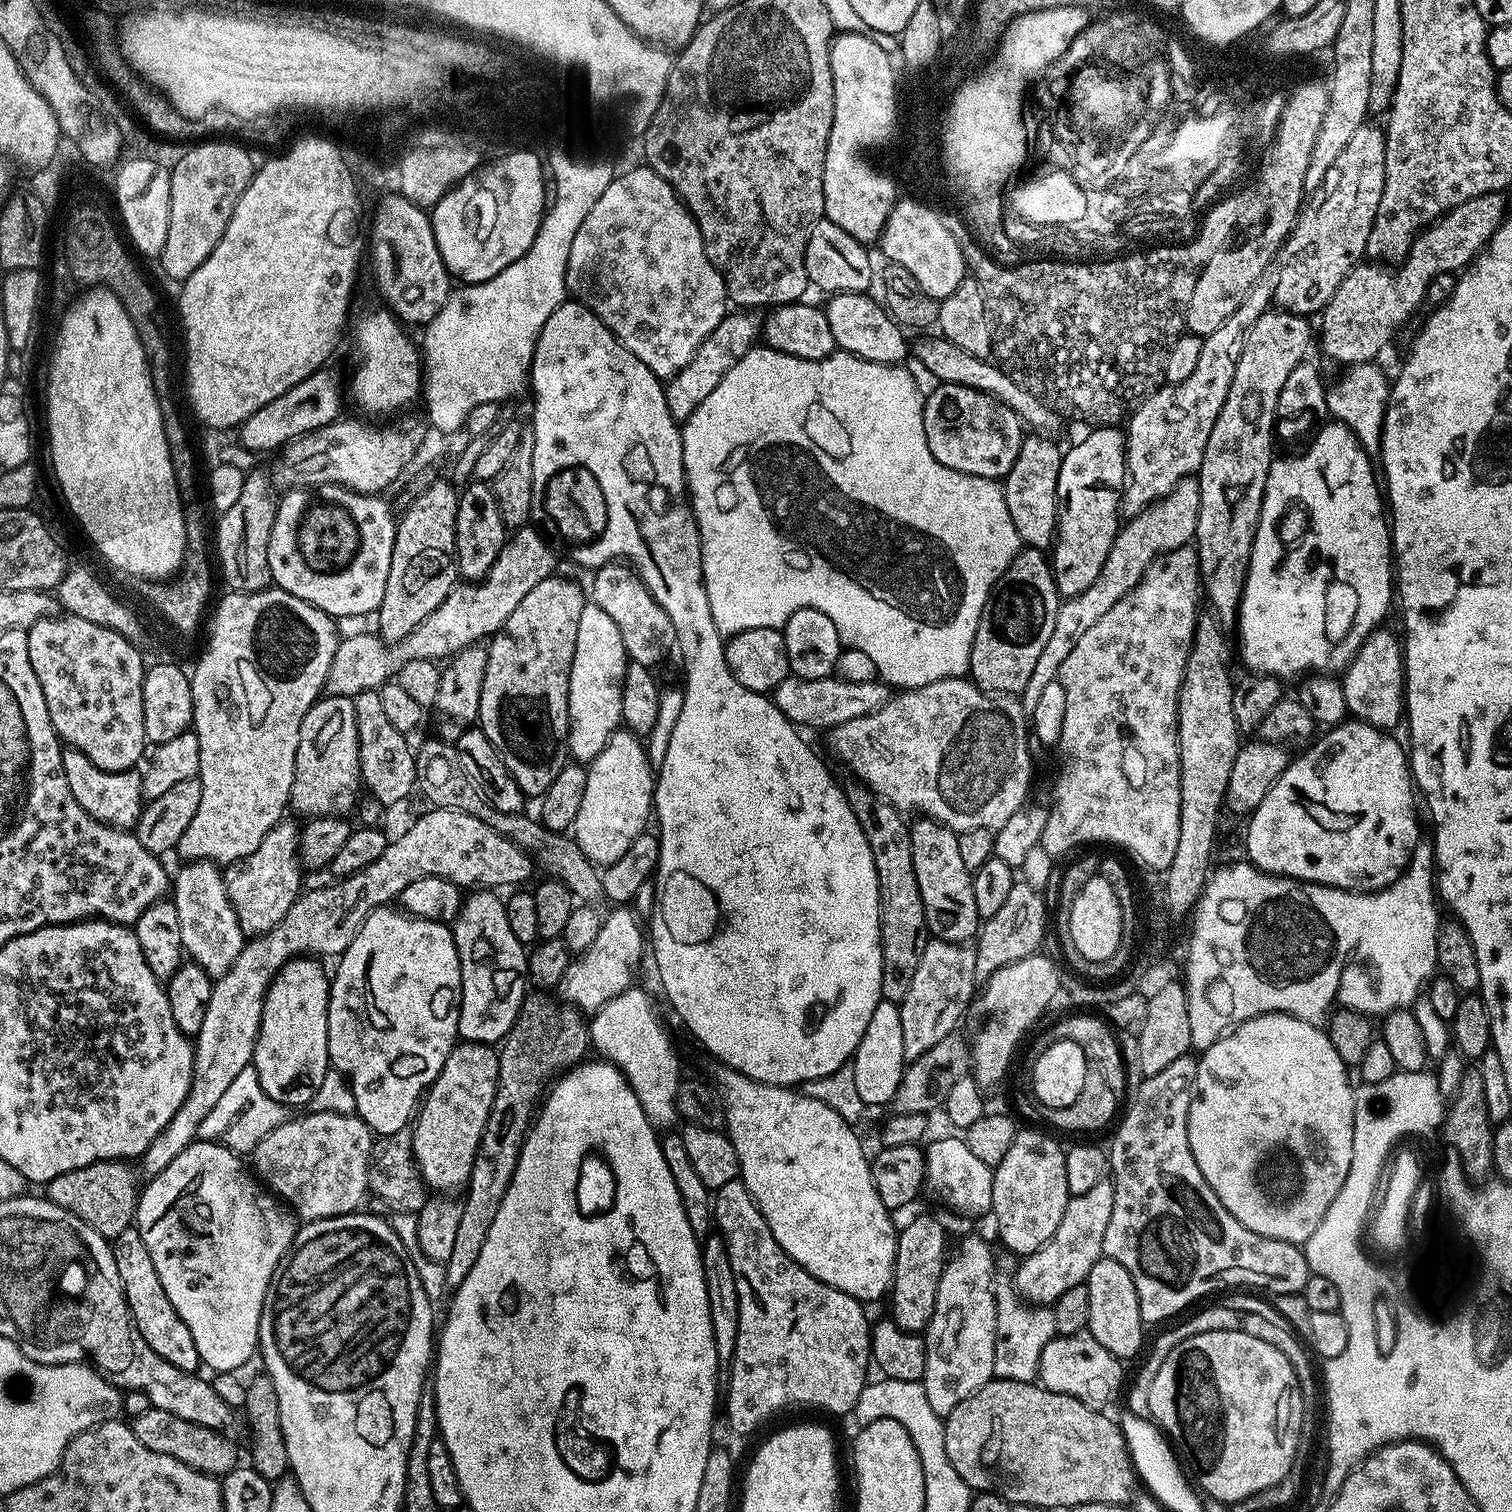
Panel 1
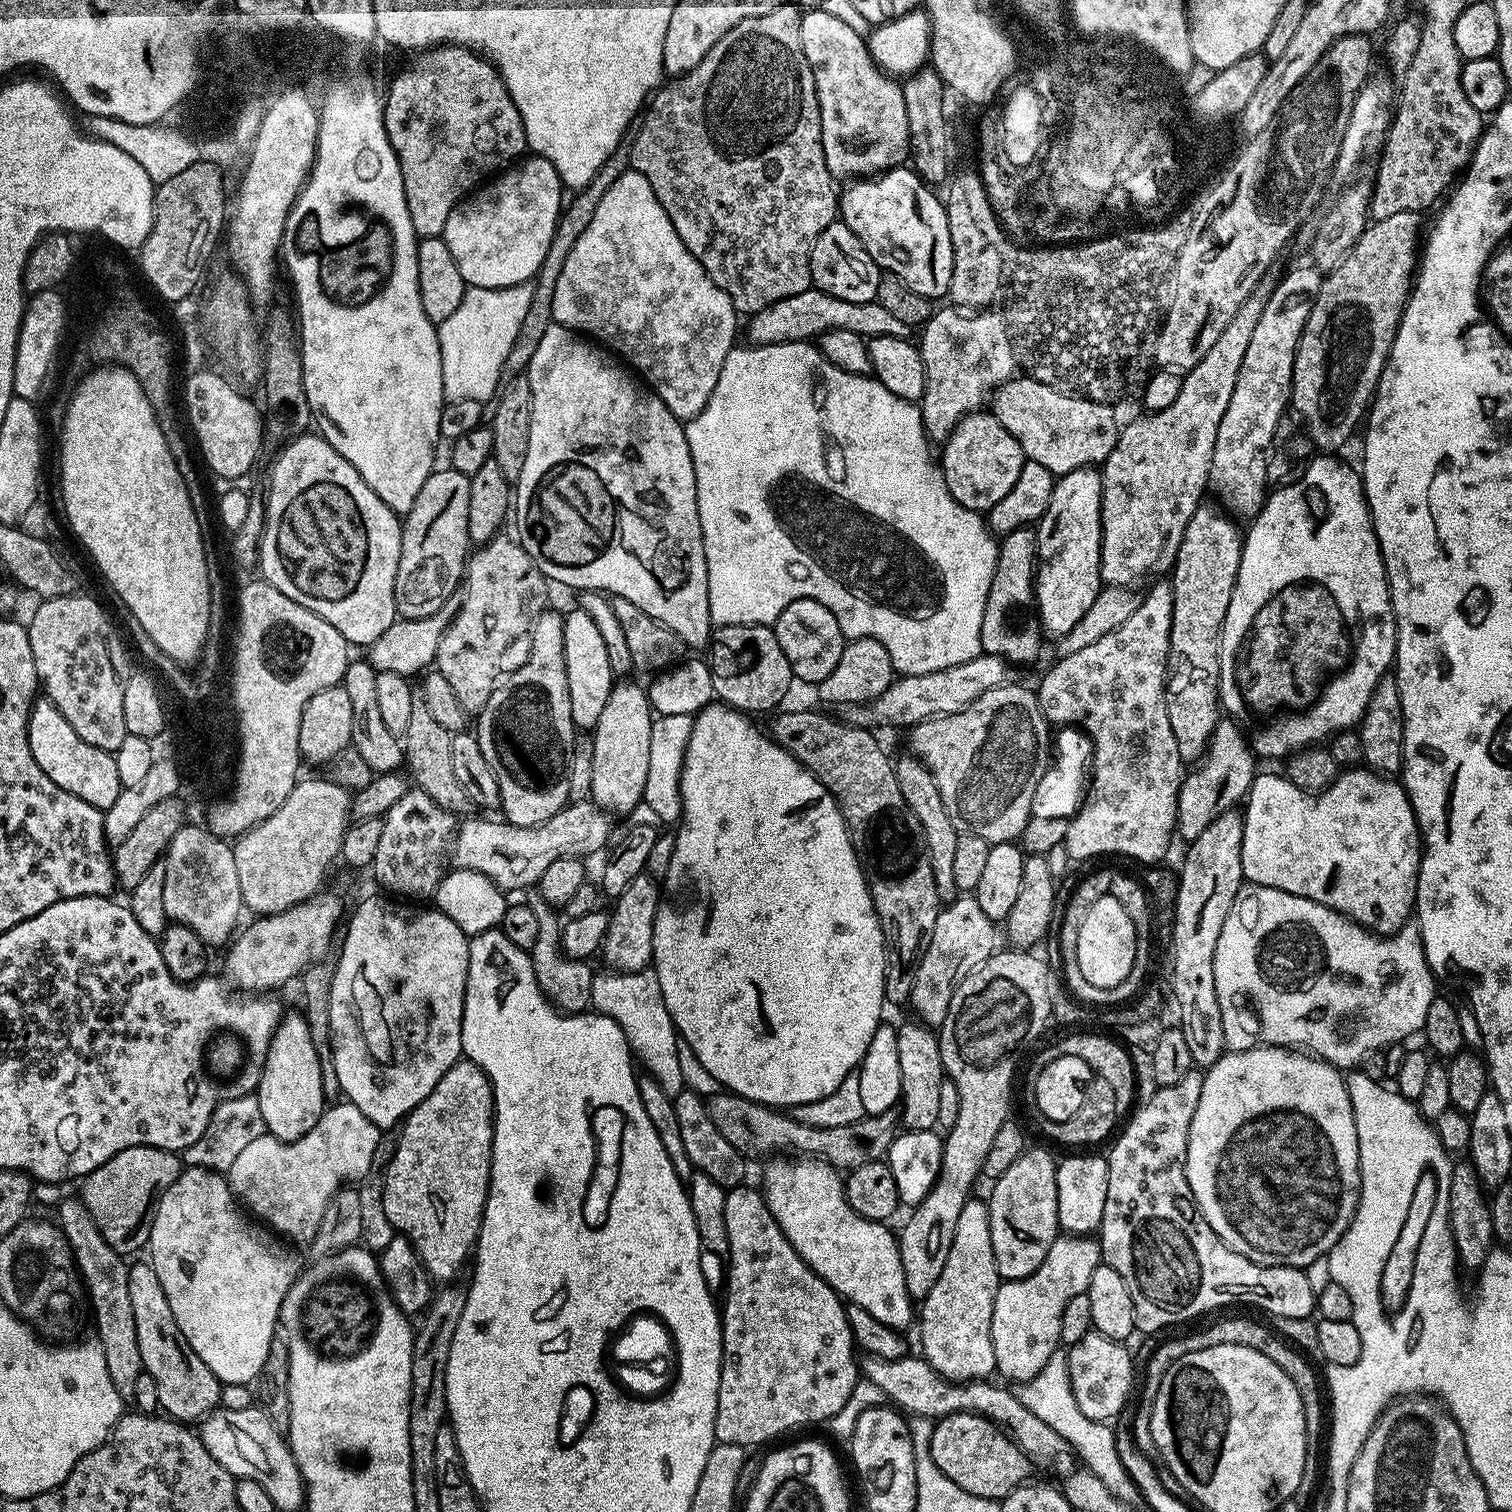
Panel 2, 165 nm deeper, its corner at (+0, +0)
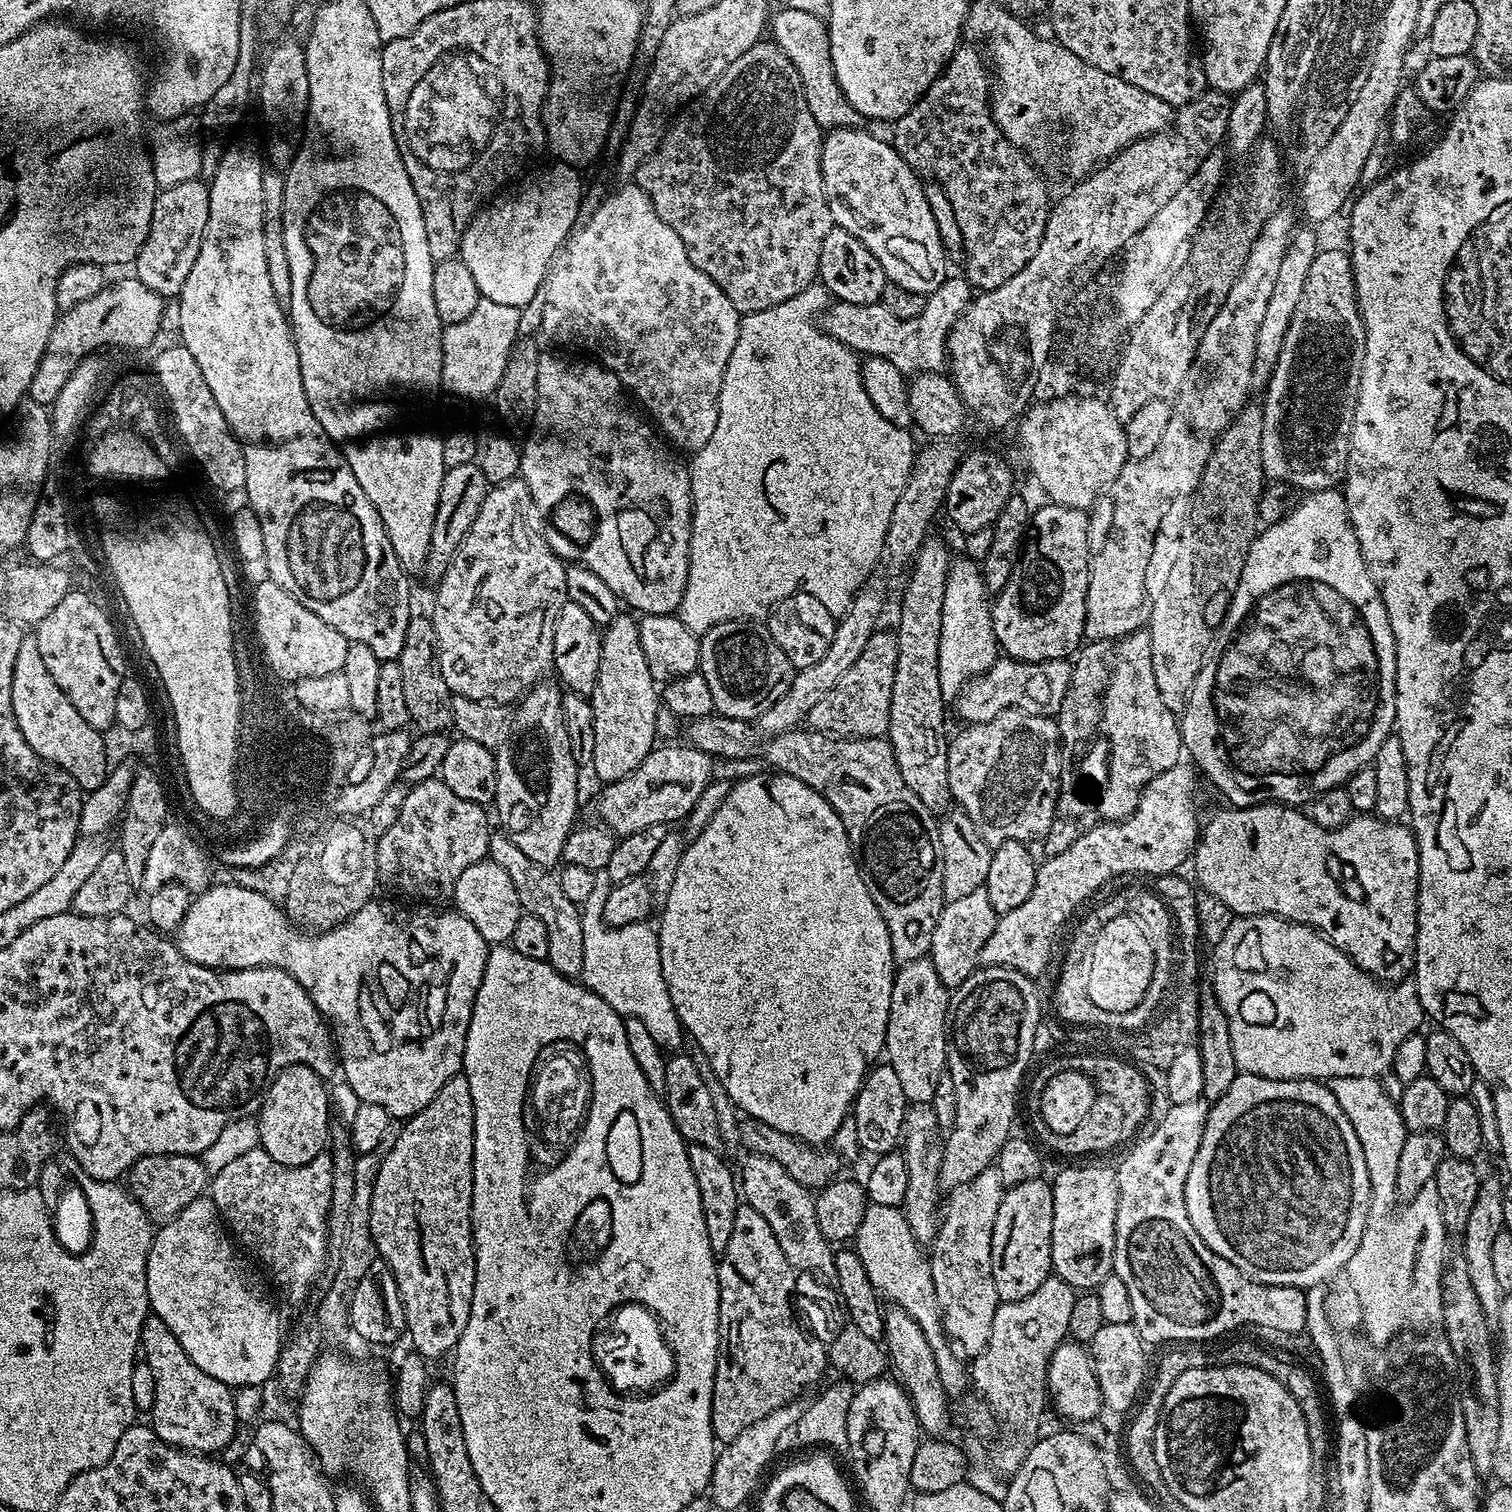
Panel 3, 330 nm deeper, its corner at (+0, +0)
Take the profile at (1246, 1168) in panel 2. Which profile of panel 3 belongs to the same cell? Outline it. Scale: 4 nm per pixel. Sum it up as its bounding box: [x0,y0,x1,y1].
[1186,1072,1371,1290]

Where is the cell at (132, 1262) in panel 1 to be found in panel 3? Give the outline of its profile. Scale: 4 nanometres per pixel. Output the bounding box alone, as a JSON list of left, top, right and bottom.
[140,1314,238,1454]

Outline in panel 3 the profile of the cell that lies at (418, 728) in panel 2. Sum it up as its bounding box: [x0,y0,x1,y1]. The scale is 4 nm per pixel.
[399,615,452,733]

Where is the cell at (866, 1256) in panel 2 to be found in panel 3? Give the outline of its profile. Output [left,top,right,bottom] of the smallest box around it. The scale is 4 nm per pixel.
[883,1306,950,1438]

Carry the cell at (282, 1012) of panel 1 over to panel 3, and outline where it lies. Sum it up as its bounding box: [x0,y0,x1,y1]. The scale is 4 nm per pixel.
[258,1064,330,1166]

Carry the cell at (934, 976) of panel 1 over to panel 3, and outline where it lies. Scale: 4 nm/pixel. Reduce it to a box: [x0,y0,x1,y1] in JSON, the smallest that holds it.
[928,887,997,990]

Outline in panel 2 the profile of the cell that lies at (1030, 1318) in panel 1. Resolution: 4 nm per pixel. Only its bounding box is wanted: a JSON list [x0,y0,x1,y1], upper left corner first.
[1016,1350,1142,1505]

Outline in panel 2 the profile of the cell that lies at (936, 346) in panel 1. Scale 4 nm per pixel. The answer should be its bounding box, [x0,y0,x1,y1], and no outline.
[990,379,1118,478]

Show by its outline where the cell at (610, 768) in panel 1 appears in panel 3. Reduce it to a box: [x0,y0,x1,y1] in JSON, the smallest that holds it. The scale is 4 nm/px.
[590,615,658,782]

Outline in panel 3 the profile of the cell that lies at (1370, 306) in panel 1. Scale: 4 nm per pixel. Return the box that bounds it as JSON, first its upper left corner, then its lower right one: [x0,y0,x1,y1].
[1261,248,1364,494]

